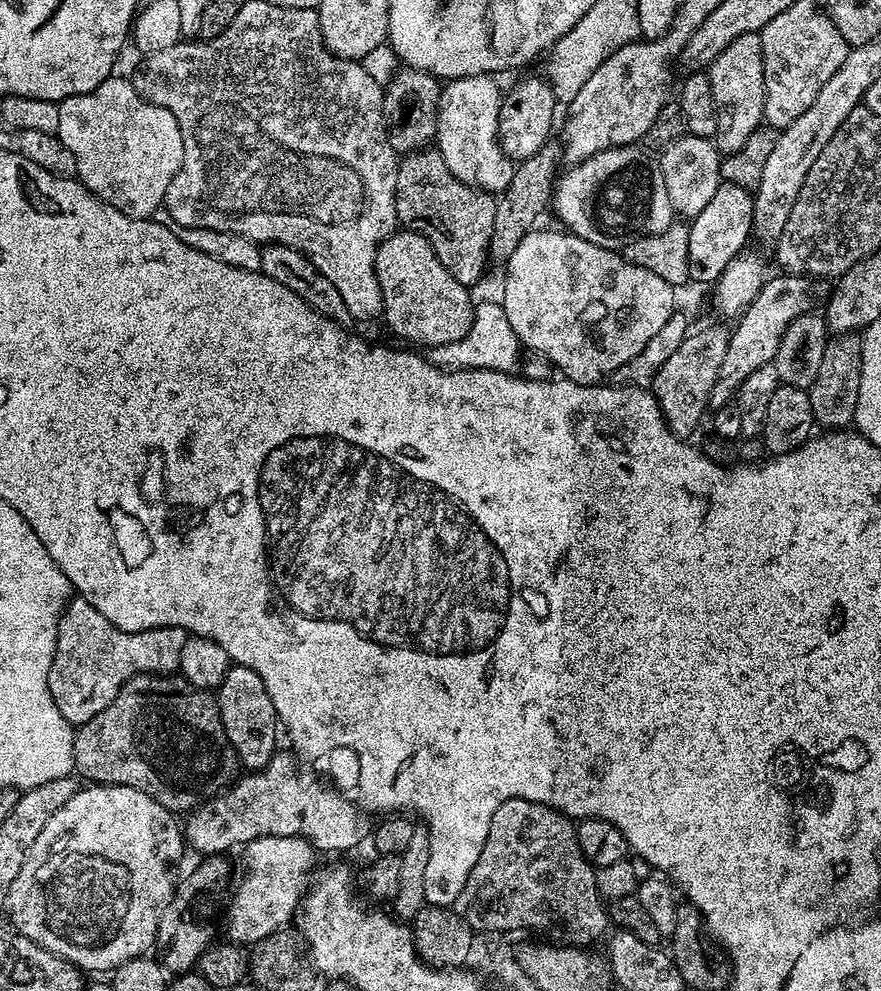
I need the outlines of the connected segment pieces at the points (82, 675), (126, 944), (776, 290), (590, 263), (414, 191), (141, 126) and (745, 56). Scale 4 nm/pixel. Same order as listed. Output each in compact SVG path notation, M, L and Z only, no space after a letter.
M78 595L69 599L60 614L54 662L50 666L50 698L58 706L58 714L73 726L90 722L94 714L102 714L132 676L172 674L179 669L182 646L189 638L184 628L151 628L145 632L118 630L90 602Z
M92 784L84 787L76 791L74 798L70 798L70 802L66 802L66 806L62 806L62 810L58 810L54 818L46 822L46 826L42 826L42 834L34 838L34 846L30 846L30 850L24 855L22 870L18 870L18 878L14 878L10 886L6 907L8 907L8 916L12 919L11 927L21 936L30 938L30 942L58 954L63 960L69 960L75 968L85 973L105 972L108 974L121 968L126 962L139 960L145 954L151 953L148 951L157 943L159 918L162 917L162 912L170 904L175 892L178 881L176 863L183 858L184 852L186 853L186 841L181 825L179 823L176 825L177 817L142 790L121 784Z
M779 275L773 280L772 277L765 279L760 293L748 303L742 315L735 321L736 328L731 329L732 337L730 346L726 346L726 359L722 361L722 370L718 370L718 382L714 382L708 399L713 409L733 403L742 382L746 382L746 378L750 378L750 374L754 374L758 366L766 366L775 361L778 342L782 342L782 334L786 334L786 326L790 326L794 318L813 311L812 303L820 296L816 289L817 281L811 276Z
M567 230L540 231L527 232L508 259L502 297L506 318L510 318L510 326L514 326L521 345L545 356L560 368L561 377L579 384L599 384L615 374L618 366L630 362L666 326L678 308L677 289L662 282L658 274L650 274L650 270L625 260L619 251L586 242L586 238L578 238Z
M429 146L418 152L407 153L399 161L396 169L396 218L401 225L413 232L420 232L430 242L434 254L438 254L438 262L458 278L466 286L473 286L484 276L484 267L489 267L488 247L494 234L494 214L497 197L483 188L472 188L450 174L442 154L435 147Z
M113 74L103 80L97 88L86 94L71 96L57 103L58 128L55 135L74 154L76 176L81 185L91 195L109 204L112 209L134 220L146 220L161 211L166 190L174 182L174 174L182 166L182 130L178 130L178 118L162 106L154 106L143 100L131 79L124 80L119 74Z
M759 32L734 38L726 50L712 59L706 71L710 78L710 90L714 90L714 106L718 114L714 143L724 154L742 150L742 146L746 146L746 138L750 138L750 134L754 134L754 130L765 123L764 67Z

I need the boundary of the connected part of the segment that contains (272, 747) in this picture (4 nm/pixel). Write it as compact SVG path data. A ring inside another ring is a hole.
M232 664L225 677L222 678L220 687L215 690L214 695L222 718L222 726L226 730L226 738L230 742L230 746L236 751L237 761L243 767L245 764L245 769L263 770L278 750L278 744L276 744L278 721L274 710L274 702L270 702L270 694L266 694L266 686L262 686L262 678L258 678L258 674L254 674L254 670L250 670L246 666Z

